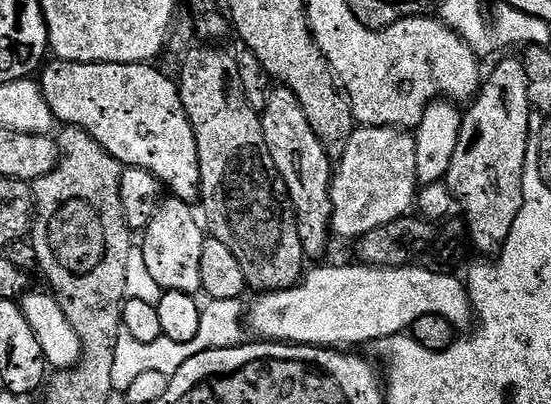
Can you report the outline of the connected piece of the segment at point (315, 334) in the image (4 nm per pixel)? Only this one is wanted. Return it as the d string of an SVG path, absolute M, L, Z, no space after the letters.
M354 263L355 265L327 265L320 264L318 267L311 267L306 270L305 276L300 280L299 284L294 285L292 289L276 289L268 291L262 295L256 296L255 302L249 305L249 329L255 333L260 333L260 338L266 339L271 343L290 343L293 345L313 345L316 347L355 347L351 345L367 345L378 343L384 337L394 337L403 335L410 330L411 324L417 319L421 319L421 315L441 315L445 319L449 319L449 323L456 331L467 331L473 325L473 310L471 308L471 297L467 294L466 284L462 280L459 281L447 271L436 271L434 269L425 269L416 267L414 264L403 265L400 269L379 269L375 265L366 263Z

